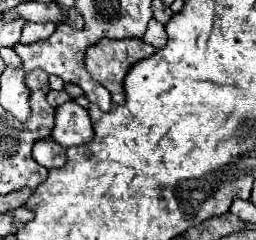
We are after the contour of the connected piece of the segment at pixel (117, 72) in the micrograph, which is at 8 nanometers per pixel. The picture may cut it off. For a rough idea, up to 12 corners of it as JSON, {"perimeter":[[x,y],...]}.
{"perimeter":[[102,38],[86,50],[90,76],[126,98],[124,76],[156,48],[140,38]]}

